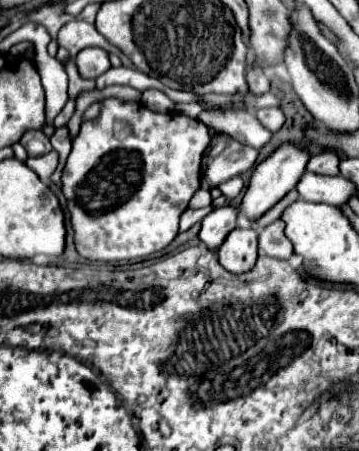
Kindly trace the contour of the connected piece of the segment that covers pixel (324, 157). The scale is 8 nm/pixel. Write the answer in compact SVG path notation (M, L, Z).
M322 151L318 155L312 155L308 161L308 171L312 173L320 173L320 175L338 175L338 155L334 151Z

